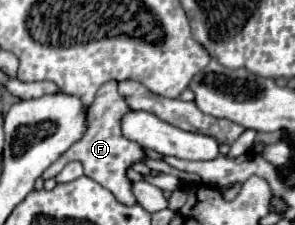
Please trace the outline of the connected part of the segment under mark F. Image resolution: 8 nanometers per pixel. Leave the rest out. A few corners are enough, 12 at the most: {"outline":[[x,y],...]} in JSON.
{"outline":[[116,80],[86,112],[86,132],[44,174],[78,160],[126,206],[136,198],[126,168],[142,146],[120,132],[130,110]]}

